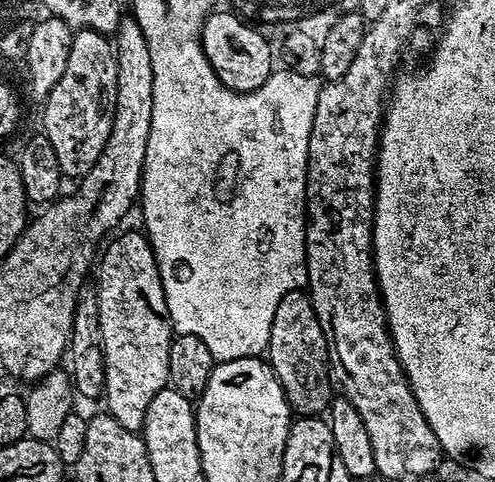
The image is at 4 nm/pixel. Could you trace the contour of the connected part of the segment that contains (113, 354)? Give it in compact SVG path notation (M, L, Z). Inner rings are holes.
M135 230L118 234L102 247L97 262L105 366L102 397L107 398L106 413L111 414L121 428L139 432L145 424L149 404L153 404L153 396L168 389L169 348L173 331L171 320L167 317L165 292L155 263L155 253L151 250L151 241L146 233L140 231L139 234Z

